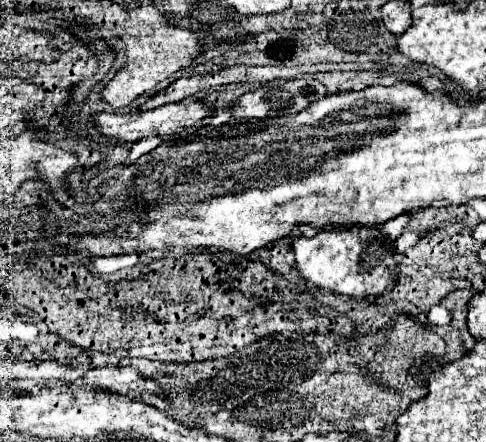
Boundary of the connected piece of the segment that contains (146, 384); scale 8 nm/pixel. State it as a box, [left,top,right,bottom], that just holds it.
[86,366,166,398]

